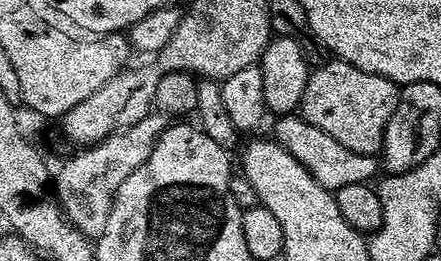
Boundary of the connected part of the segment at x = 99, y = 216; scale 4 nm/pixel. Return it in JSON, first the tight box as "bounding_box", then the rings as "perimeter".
{"bounding_box":[53,112,168,240],"perimeter":[[[158,112],[147,114],[141,120],[137,120],[137,124],[111,134],[105,140],[95,143],[94,146],[88,146],[75,152],[75,155],[60,168],[59,174],[57,170],[53,178],[53,193],[67,221],[75,229],[80,230],[85,237],[92,240],[98,239],[99,234],[105,232],[105,223],[109,221],[109,212],[117,196],[117,188],[121,188],[125,176],[129,176],[137,168],[141,168],[141,164],[145,164],[149,152],[155,147],[155,141],[162,136],[168,125],[168,115]]]}

